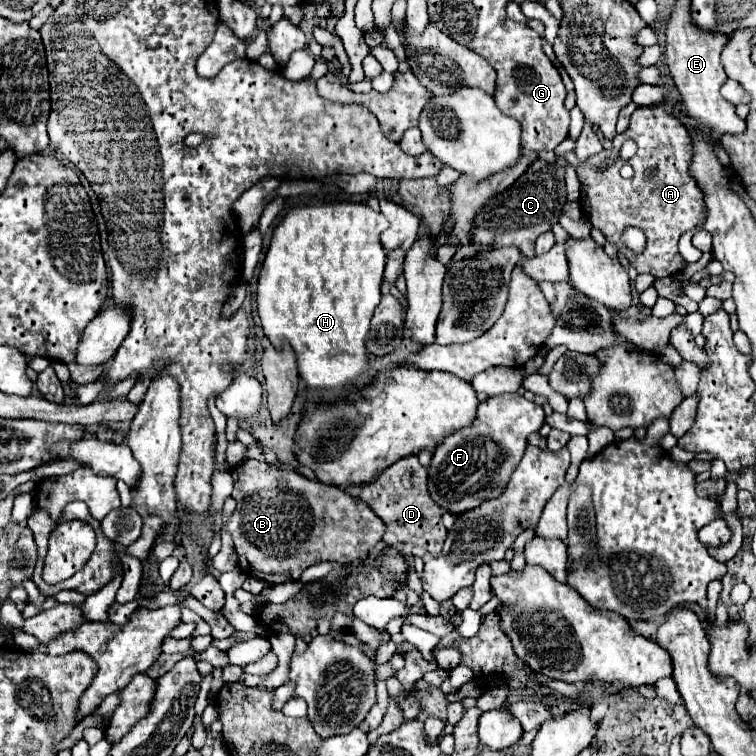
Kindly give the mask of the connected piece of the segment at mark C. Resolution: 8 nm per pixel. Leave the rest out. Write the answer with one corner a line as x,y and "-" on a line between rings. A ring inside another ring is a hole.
538,159
528,167
528,171
520,179
514,181
508,191
488,199
474,217
470,229
470,243
476,249
500,249
514,245
524,257
534,257
534,243
538,235
548,231
558,221
566,203
562,163
564,159
558,159
556,163
546,163

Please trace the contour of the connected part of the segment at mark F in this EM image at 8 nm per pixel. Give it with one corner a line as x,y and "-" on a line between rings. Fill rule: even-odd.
502,393
498,397
488,397
478,405
476,419
470,427
464,427
444,439
434,449
430,469
428,469
428,491
432,501
442,507
446,513
466,513
480,503
500,497
518,467
524,449
526,437
536,433
544,423
544,409
532,401
526,401
518,393
-
488,441
496,443
488,449

